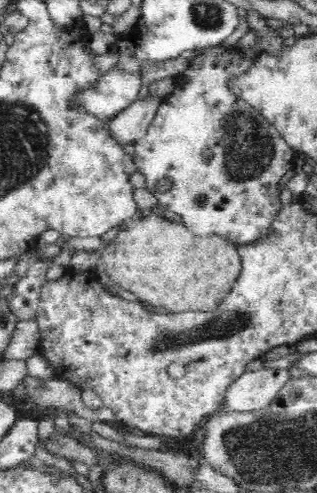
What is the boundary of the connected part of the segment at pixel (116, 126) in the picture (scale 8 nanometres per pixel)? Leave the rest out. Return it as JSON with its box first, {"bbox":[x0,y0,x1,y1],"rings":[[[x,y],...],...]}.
{"bbox":[109,94,163,146],"rings":[[[152,94],[146,98],[138,98],[128,109],[109,122],[112,133],[116,135],[116,139],[120,139],[122,146],[133,144],[145,137],[150,124],[158,115],[163,99]]]}

